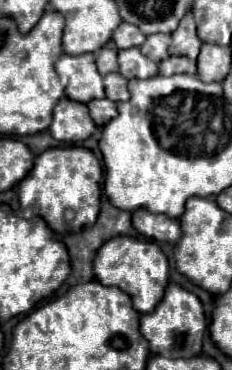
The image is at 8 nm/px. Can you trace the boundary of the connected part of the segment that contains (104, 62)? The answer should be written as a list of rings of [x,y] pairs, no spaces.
[[[100,49],[98,55],[96,55],[96,65],[98,65],[98,71],[100,75],[106,75],[106,73],[112,73],[112,71],[118,71],[118,61],[116,61],[116,51],[112,49]]]

